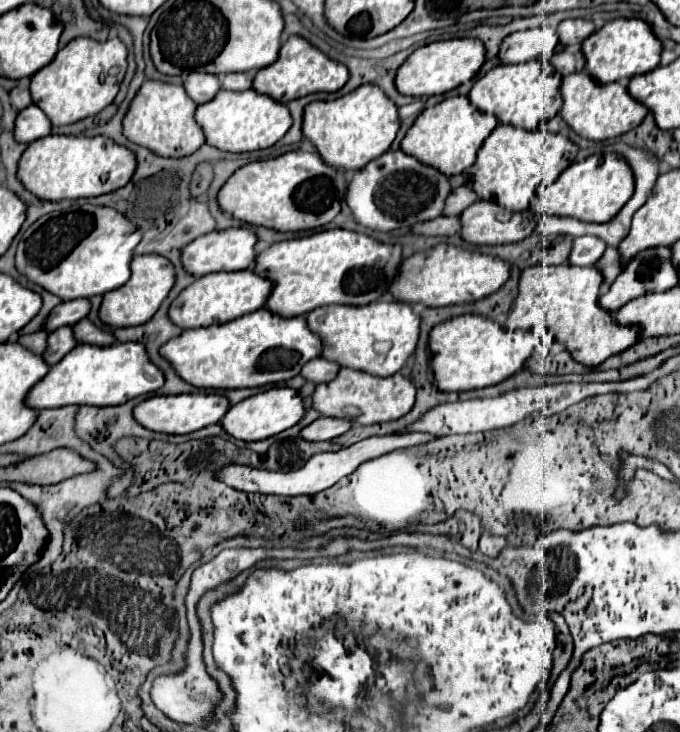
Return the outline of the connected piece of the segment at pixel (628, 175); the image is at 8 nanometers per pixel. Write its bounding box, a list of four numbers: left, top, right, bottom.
[531,153,635,223]

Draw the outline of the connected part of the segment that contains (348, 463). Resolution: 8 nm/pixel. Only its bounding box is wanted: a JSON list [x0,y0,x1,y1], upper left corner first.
[217,433,433,497]

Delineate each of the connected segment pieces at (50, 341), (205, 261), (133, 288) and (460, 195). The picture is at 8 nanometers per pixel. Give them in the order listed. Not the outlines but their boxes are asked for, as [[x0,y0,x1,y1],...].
[[43,327,77,365],[181,227,257,277],[99,255,175,327],[443,187,479,215]]

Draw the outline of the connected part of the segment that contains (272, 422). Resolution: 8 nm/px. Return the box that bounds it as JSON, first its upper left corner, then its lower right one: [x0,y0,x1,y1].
[221,387,305,441]

